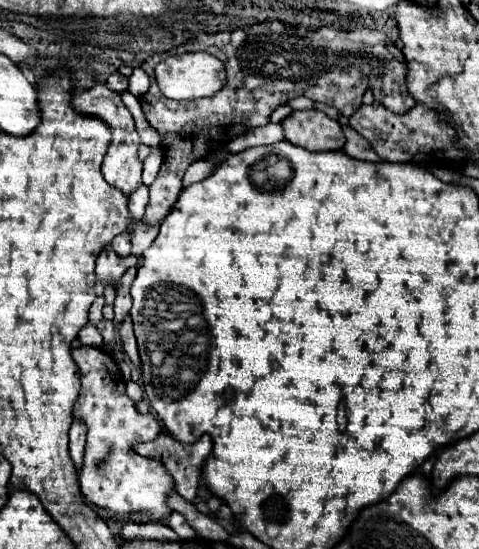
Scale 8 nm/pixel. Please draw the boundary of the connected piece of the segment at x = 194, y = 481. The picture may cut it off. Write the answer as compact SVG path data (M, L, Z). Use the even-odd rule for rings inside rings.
M162 433L154 441L138 443L134 451L138 455L162 461L176 481L178 495L182 495L186 501L194 501L204 463L212 453L212 437L202 435L192 445L182 445L168 433Z

